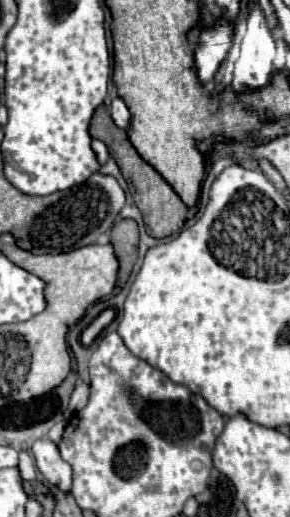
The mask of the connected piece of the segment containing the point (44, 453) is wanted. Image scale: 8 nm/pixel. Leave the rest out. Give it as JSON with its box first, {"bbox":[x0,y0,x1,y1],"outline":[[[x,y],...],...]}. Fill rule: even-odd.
{"bbox":[32,438,72,494],"outline":[[[48,438],[36,440],[32,446],[34,458],[36,458],[36,466],[42,472],[42,476],[56,486],[60,492],[68,494],[72,488],[72,468],[68,462],[64,462],[58,454],[58,446],[54,442],[50,442]]]}

